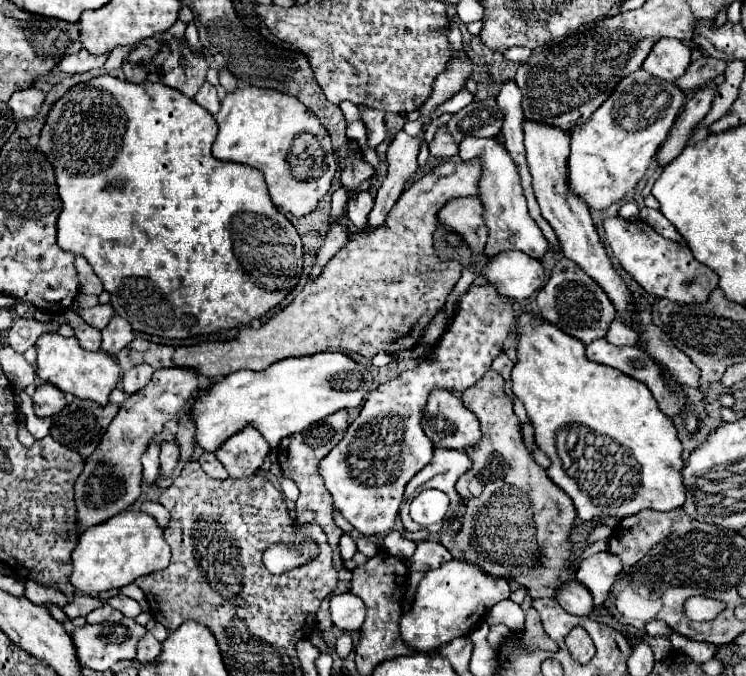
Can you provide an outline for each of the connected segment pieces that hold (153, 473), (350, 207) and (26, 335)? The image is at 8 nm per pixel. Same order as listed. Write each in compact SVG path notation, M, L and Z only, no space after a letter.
M149 442L141 462L143 462L143 480L145 482L155 482L157 480L157 470L159 470L159 444Z
M359 192L347 204L347 216L355 224L357 230L361 230L361 232L365 230L365 222L367 222L367 216L369 216L371 208L373 208L373 196L371 196L371 192Z
M17 318L13 322L13 326L9 328L9 334L7 334L7 344L15 350L15 352L25 352L27 348L31 348L37 338L51 330L51 326L45 326L41 322L35 322L35 320L23 320L23 318Z

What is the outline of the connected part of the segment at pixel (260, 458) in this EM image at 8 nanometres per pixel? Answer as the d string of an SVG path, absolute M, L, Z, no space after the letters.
M247 426L247 430L231 436L215 456L231 478L247 478L263 466L269 452L271 446L267 446L267 440L257 430Z

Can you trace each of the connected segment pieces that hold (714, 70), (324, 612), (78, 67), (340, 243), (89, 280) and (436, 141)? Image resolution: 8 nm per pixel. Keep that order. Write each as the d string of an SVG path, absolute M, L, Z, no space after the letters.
M703 56L703 58L699 58L699 60L689 64L687 72L681 78L677 78L677 86L681 90L685 90L685 92L697 90L699 86L709 82L711 78L721 76L725 72L725 66L727 66L725 60Z
M325 598L321 602L321 608L317 612L317 628L319 630L331 630L333 628L333 622L329 618L329 598Z
M81 50L77 54L71 54L67 58L63 58L63 62L59 62L59 68L67 74L77 74L77 72L89 72L89 70L97 70L107 62L109 54L103 56L93 56L87 50Z
M331 224L331 230L327 232L327 238L325 238L325 244L321 246L321 250L317 252L317 262L309 274L309 278L319 278L321 276L321 270L325 268L325 264L329 262L331 254L339 252L345 244L347 244L347 238L349 238L349 232L345 232L339 224Z
M77 256L75 258L75 268L77 268L77 274L79 274L79 290L83 294L95 294L95 296L99 296L103 292L103 284L99 282L99 278L93 272L91 264L83 256Z
M445 124L437 128L435 138L429 142L429 154L433 158L451 158L457 154L457 144L451 138L451 134L445 130Z

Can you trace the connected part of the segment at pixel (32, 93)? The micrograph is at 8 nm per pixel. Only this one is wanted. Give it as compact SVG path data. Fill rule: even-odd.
M29 86L27 90L15 92L9 98L9 106L17 118L31 118L41 110L41 104L45 100L45 92L37 86Z

